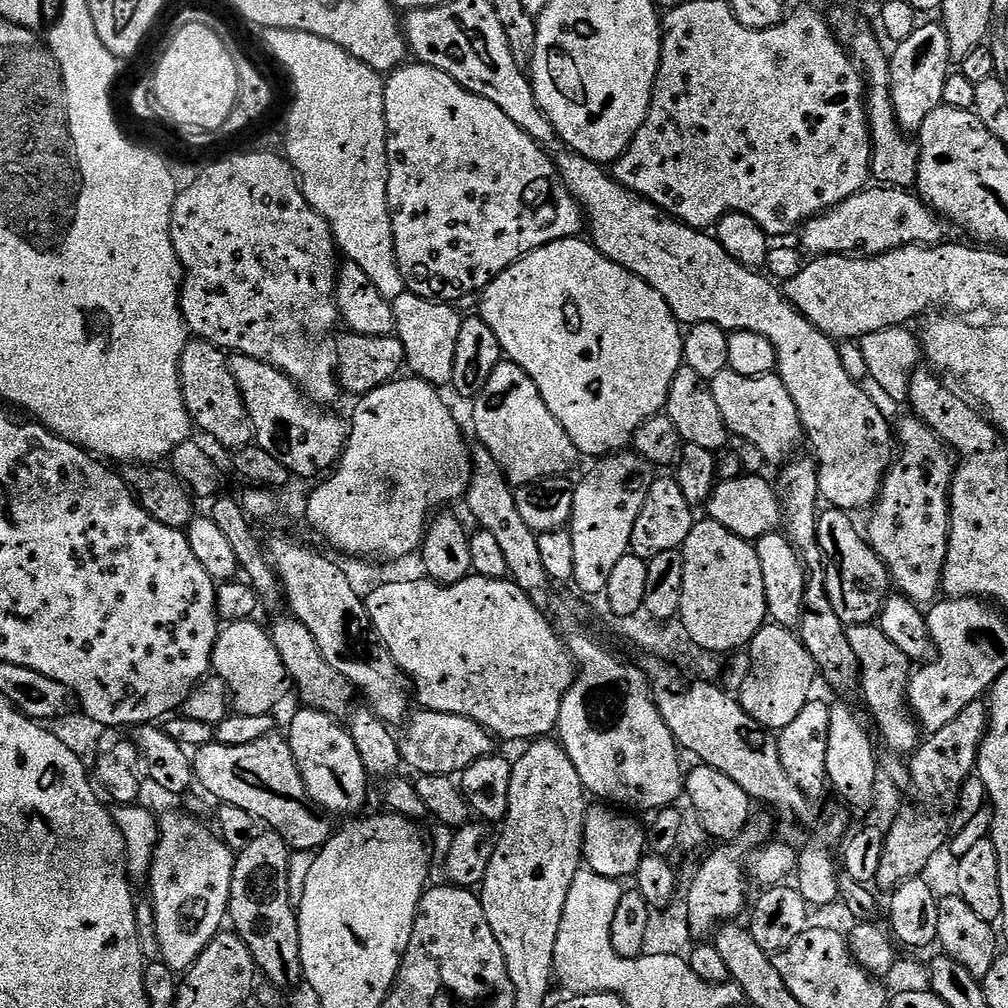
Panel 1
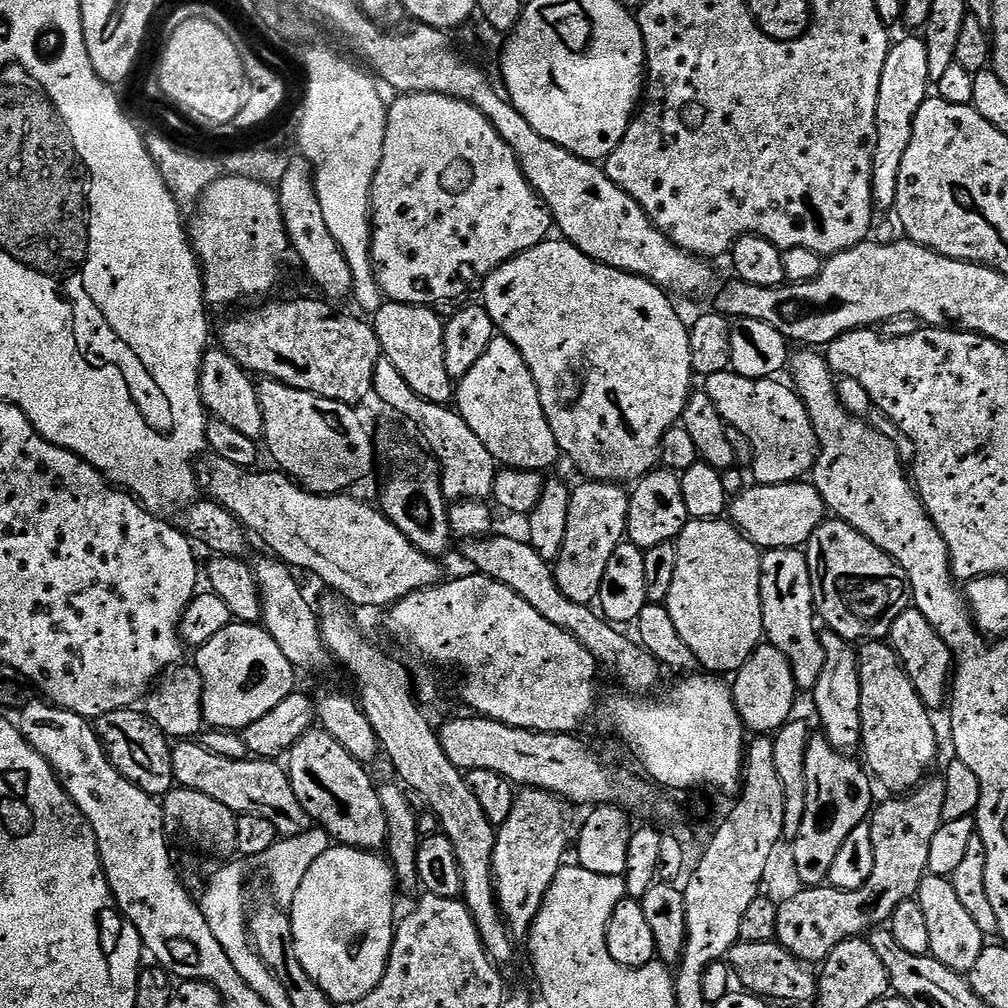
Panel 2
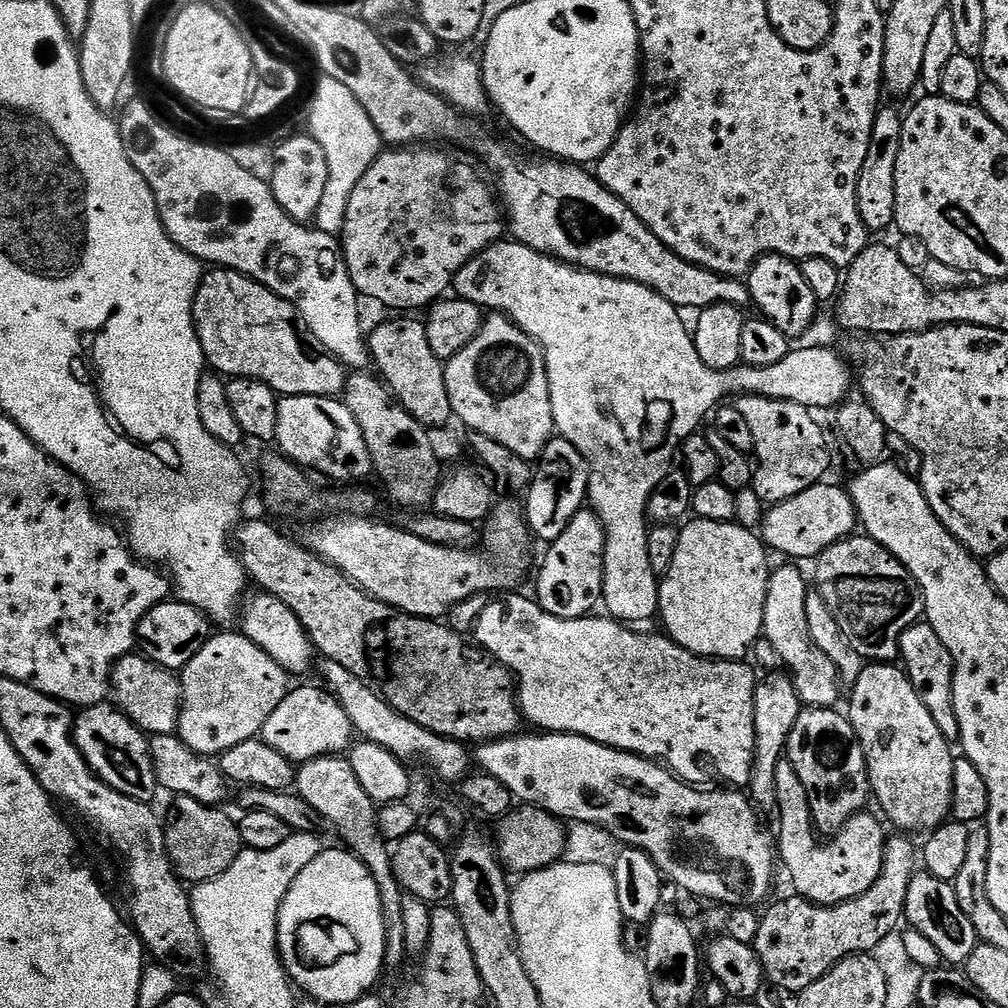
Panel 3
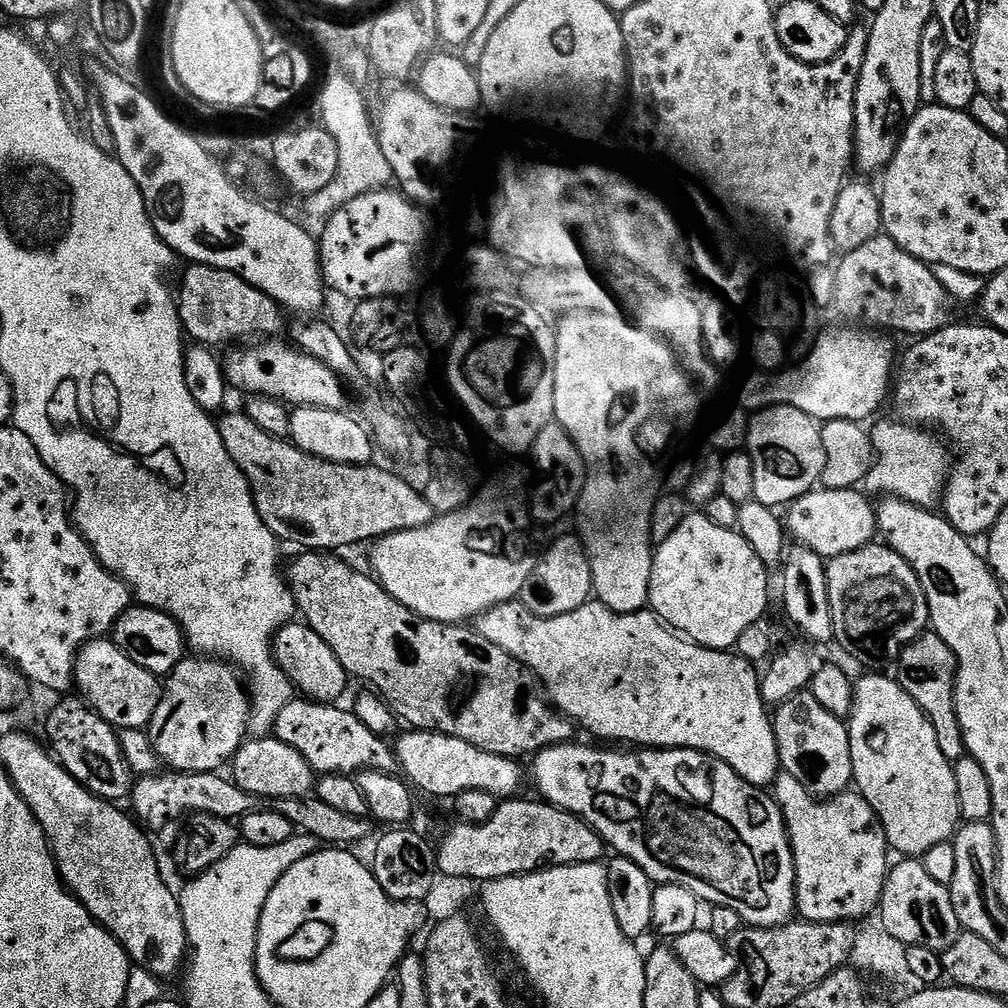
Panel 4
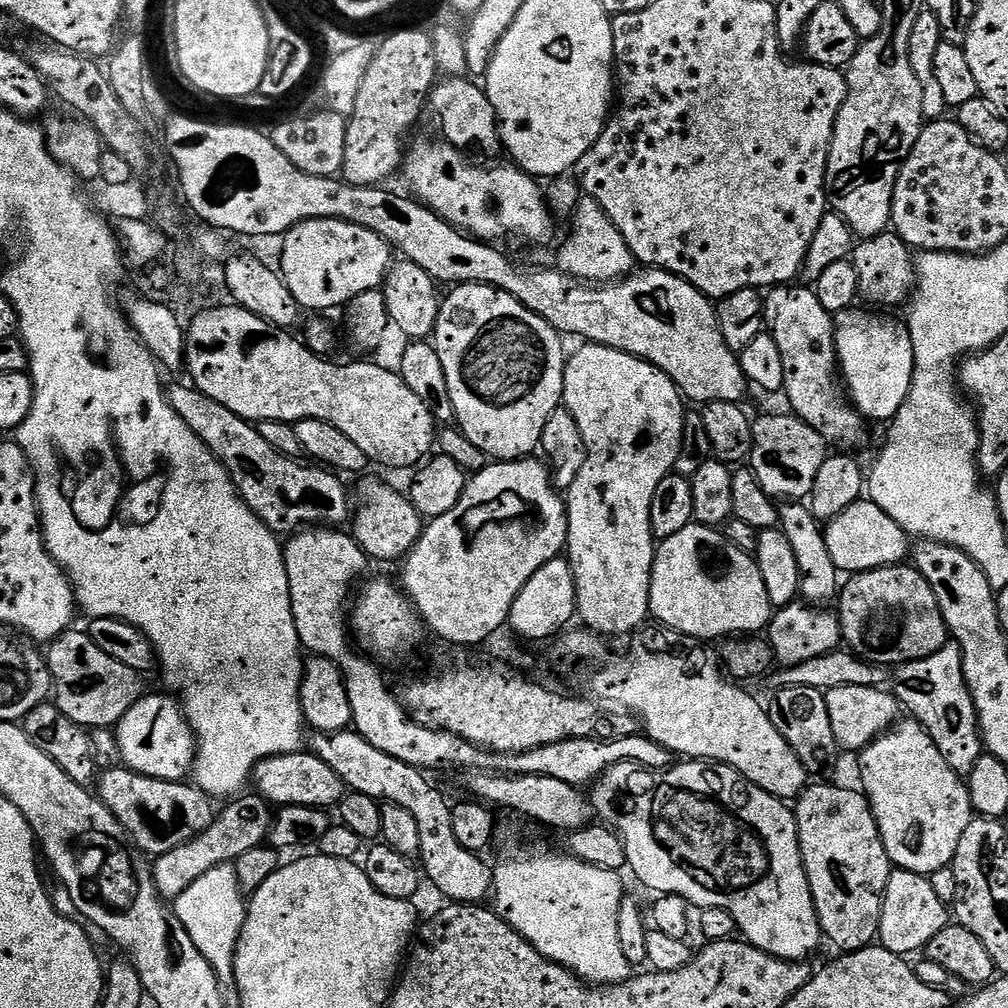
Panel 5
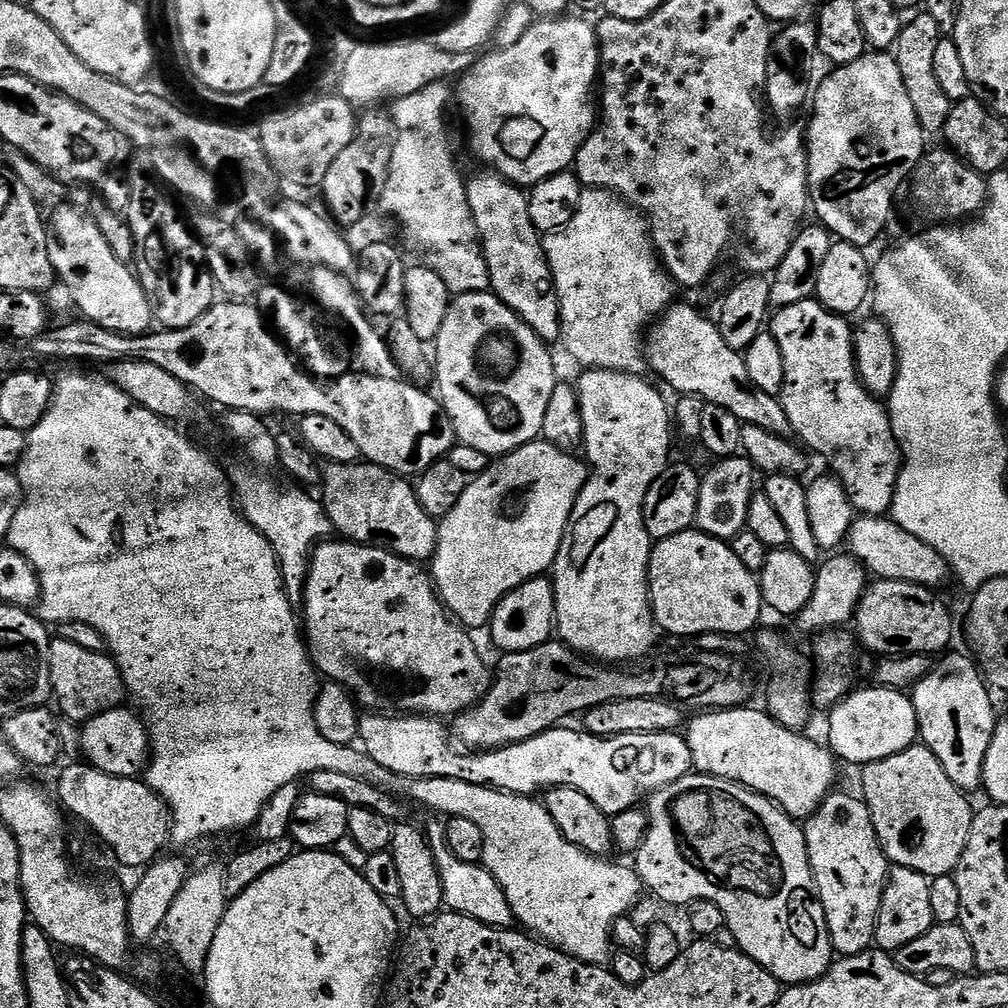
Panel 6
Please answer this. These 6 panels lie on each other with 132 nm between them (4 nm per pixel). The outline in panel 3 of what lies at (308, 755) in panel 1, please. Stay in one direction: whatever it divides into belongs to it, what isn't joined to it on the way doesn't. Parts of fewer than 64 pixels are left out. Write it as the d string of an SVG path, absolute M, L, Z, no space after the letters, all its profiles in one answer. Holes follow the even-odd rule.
M323 756L299 765L294 781L294 791L303 800L310 802L314 810L318 810L320 819L325 825L332 824L333 830L345 840L343 843L347 851L358 857L370 870L378 886L378 894L382 898L382 918L386 926L384 967L390 972L398 969L408 958L403 930L402 889L392 872L389 845L380 835L380 827L376 825L378 805L372 801L370 794L366 794L366 790L362 790L362 782L358 782L347 759L340 756Z

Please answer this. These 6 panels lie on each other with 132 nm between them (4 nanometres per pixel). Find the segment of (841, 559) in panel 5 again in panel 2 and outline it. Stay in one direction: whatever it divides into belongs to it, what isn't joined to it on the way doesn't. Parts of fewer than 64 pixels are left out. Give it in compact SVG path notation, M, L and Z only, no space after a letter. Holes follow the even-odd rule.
M811 482L748 486L730 504L730 520L750 543L761 550L800 548L826 519L822 494Z

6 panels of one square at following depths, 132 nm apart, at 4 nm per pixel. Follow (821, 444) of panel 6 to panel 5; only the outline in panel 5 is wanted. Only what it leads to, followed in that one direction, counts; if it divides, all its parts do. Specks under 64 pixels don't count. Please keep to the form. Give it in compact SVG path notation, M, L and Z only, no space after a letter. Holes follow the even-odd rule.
M776 286L764 296L764 323L771 332L774 342L778 342L778 350L782 354L782 370L784 371L783 395L788 395L788 404L793 413L805 420L807 424L829 445L845 444L845 449L856 450L864 440L866 421L852 407L841 381L838 379L836 363L836 325L833 313L824 309L818 302L815 291L808 286Z

